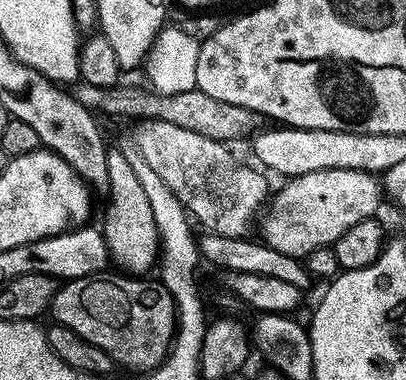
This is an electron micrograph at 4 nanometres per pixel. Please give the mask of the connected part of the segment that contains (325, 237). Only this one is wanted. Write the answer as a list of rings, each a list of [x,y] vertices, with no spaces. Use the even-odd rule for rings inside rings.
[[[317,169],[317,173],[293,175],[279,192],[274,192],[263,219],[262,242],[269,244],[285,257],[306,260],[313,249],[335,244],[357,221],[365,221],[376,214],[385,192],[380,180],[367,171],[357,169]]]

